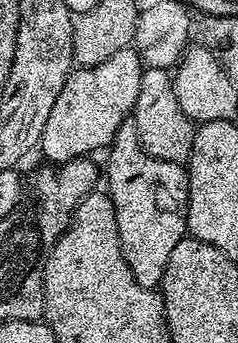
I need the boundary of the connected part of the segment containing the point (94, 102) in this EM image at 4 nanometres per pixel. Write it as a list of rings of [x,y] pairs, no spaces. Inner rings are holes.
[[[133,48],[121,49],[99,65],[78,67],[70,74],[64,83],[60,95],[56,95],[56,103],[52,103],[52,111],[48,111],[48,119],[44,123],[44,131],[40,142],[40,150],[47,157],[47,162],[61,163],[75,161],[78,157],[90,155],[93,149],[105,150],[118,129],[134,112],[136,95],[140,95],[140,79],[144,66]]]

